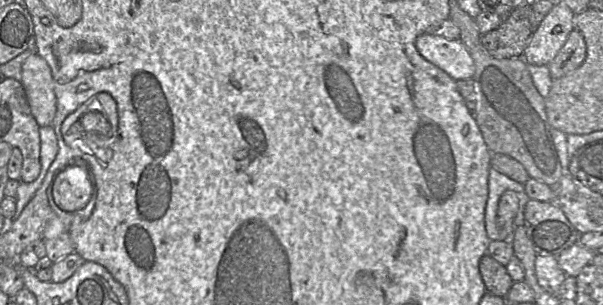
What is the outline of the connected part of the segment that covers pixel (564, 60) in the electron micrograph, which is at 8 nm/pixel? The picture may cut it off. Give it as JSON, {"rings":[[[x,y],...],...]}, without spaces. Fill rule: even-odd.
{"rings":[[[573,30],[554,60],[548,65],[553,80],[561,78],[582,65],[586,58],[586,43],[578,30]]]}

